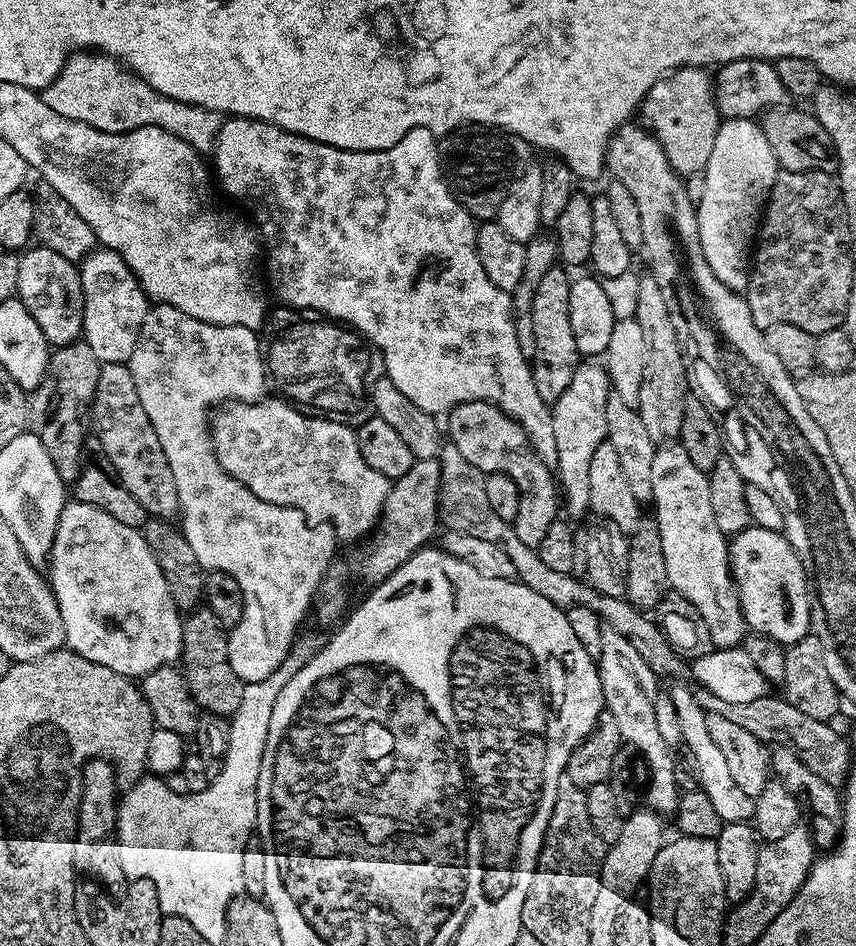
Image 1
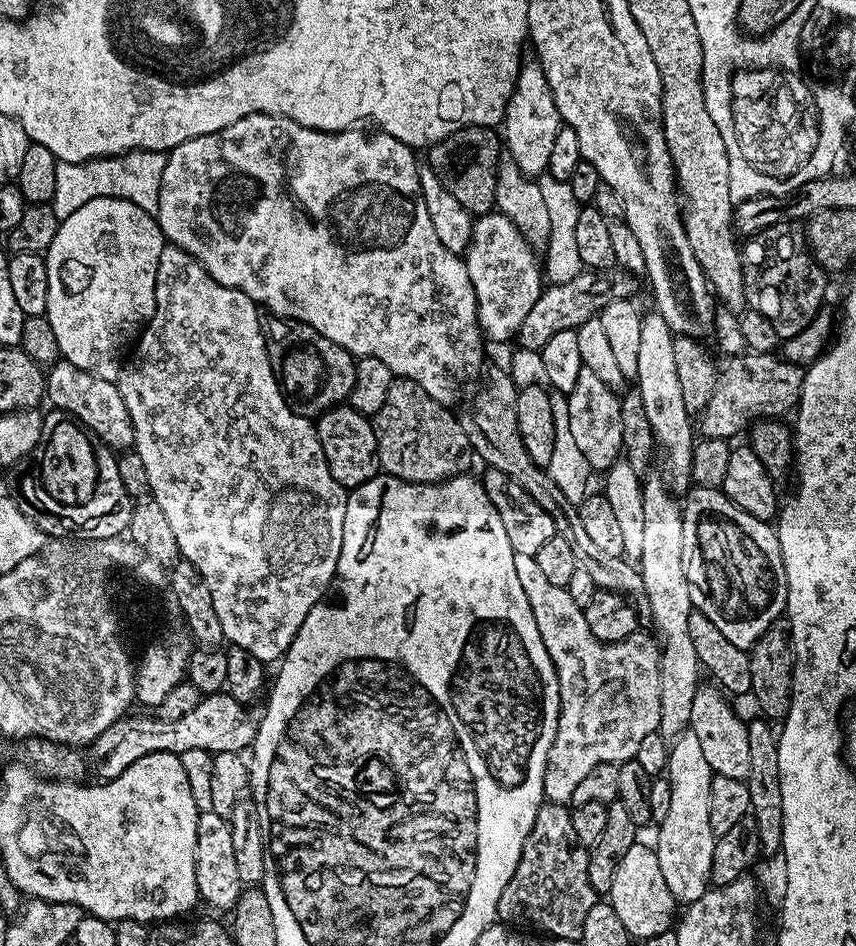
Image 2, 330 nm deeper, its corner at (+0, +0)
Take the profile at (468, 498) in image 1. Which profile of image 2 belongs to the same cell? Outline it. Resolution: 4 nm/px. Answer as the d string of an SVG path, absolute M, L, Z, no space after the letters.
M393 379L390 391L386 393L386 402L382 410L378 410L371 417L372 429L378 442L378 458L381 469L387 475L396 476L399 480L405 480L411 484L441 484L443 480L449 480L451 476L458 476L469 471L468 468L474 461L474 453L466 430L458 419L457 413L452 413L451 407L438 403L418 382Z

